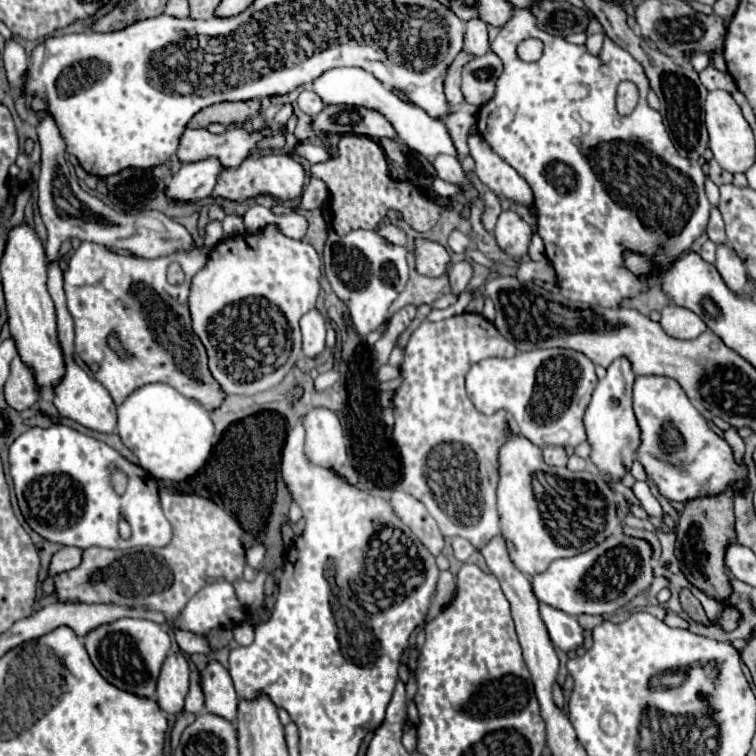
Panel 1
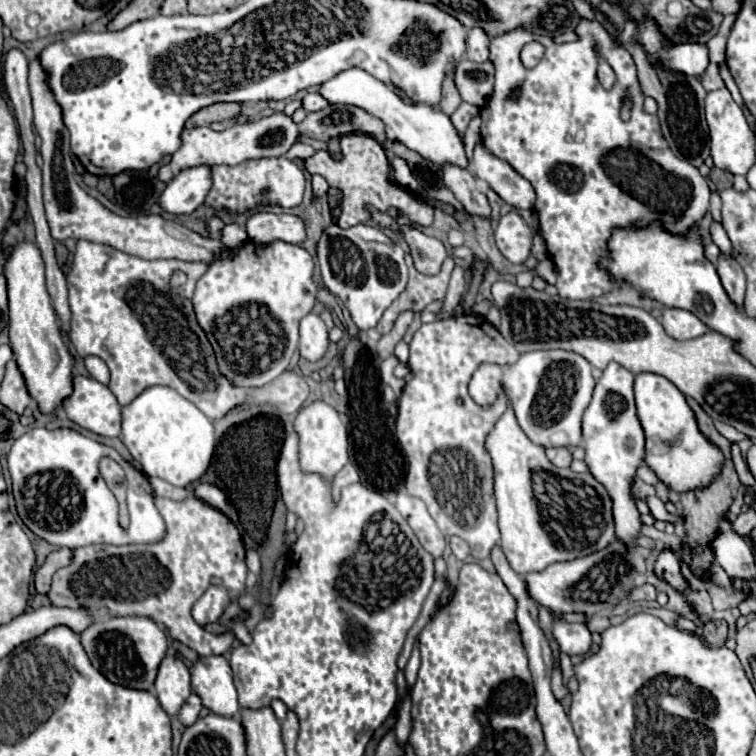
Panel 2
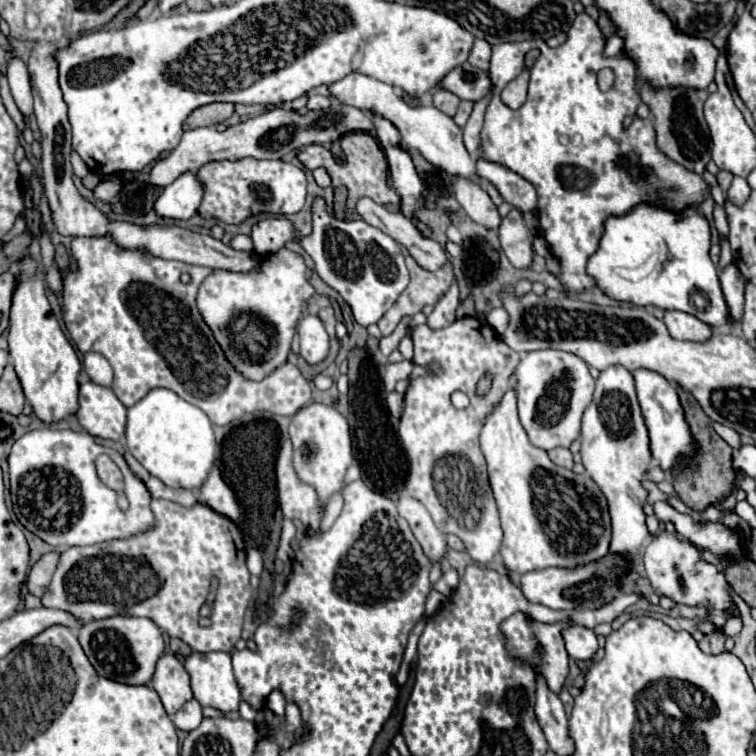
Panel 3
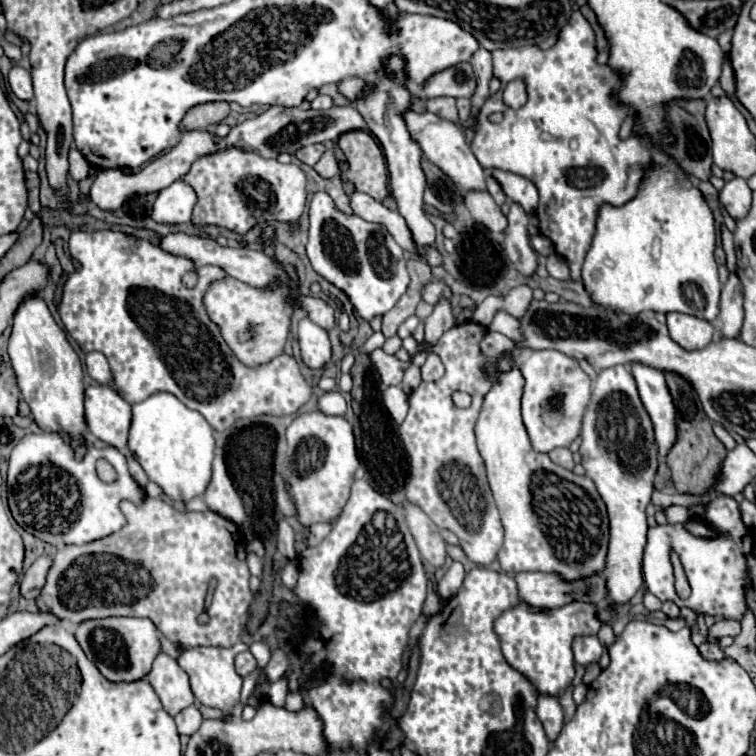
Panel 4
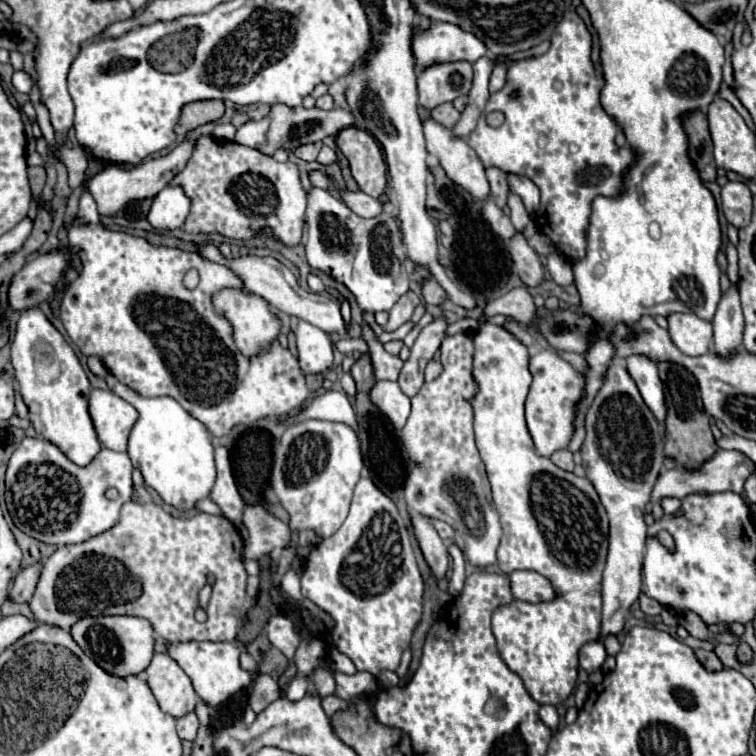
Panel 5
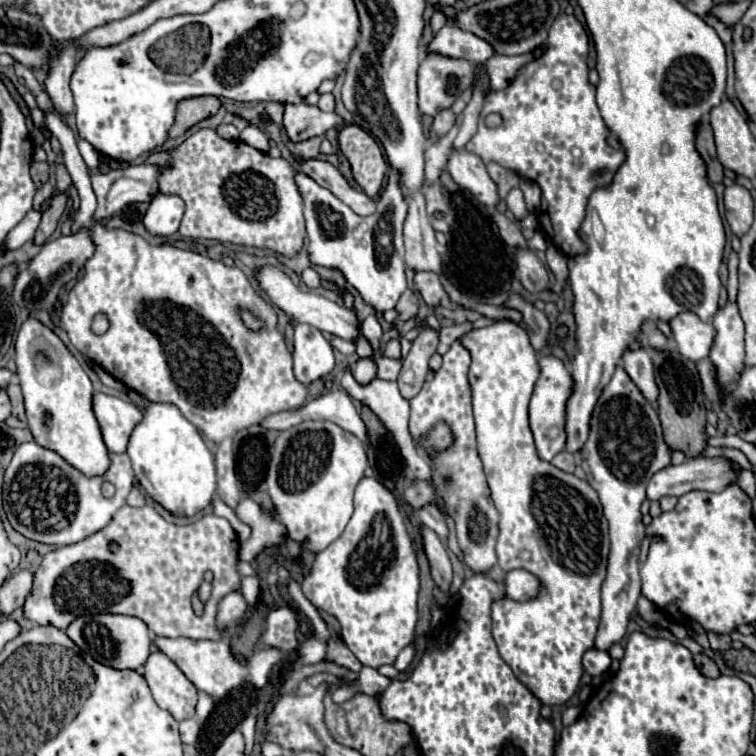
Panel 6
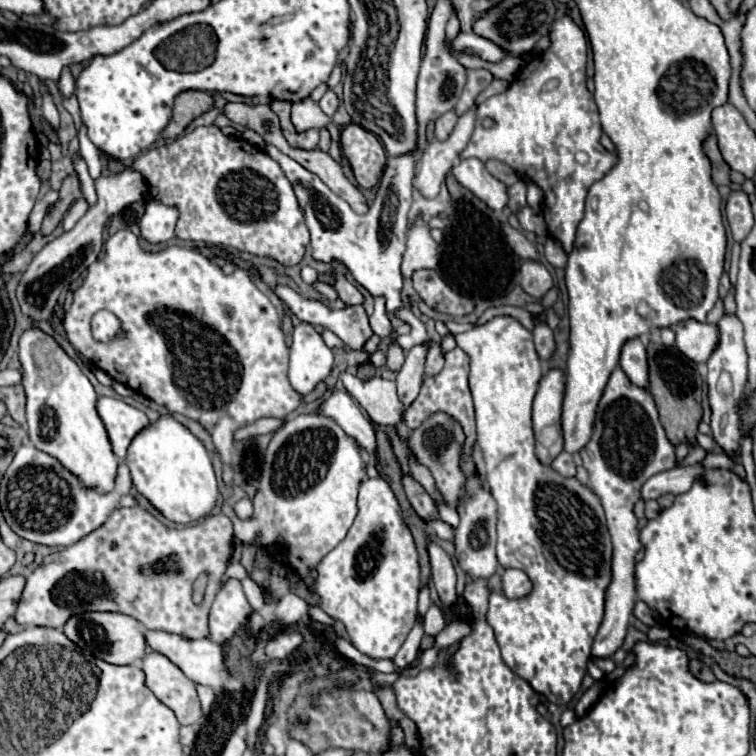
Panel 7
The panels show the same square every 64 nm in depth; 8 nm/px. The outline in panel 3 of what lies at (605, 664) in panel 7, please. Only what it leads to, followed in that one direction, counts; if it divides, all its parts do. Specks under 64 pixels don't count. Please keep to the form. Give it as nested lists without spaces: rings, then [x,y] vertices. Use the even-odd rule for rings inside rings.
[[[568,626],[562,630],[566,652],[574,660],[590,660],[598,650],[596,634],[584,626]]]

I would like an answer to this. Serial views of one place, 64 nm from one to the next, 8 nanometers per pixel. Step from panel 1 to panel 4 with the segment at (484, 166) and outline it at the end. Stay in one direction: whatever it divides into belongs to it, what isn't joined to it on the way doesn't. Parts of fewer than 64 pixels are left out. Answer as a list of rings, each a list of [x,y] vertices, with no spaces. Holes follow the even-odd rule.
[[[498,168],[490,170],[490,174],[492,174],[492,178],[496,178],[496,182],[502,186],[504,194],[512,202],[520,204],[526,212],[536,210],[536,206],[538,206],[538,190],[530,180],[526,180],[524,176],[506,172],[506,170],[498,170]]]

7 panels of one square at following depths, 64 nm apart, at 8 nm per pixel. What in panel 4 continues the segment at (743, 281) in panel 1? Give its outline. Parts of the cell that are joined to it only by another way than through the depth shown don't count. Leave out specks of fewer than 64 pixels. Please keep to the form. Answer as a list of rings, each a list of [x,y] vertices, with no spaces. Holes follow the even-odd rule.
[[[730,274],[726,284],[722,284],[722,300],[720,300],[720,320],[722,320],[722,334],[726,338],[736,338],[742,328],[742,284],[736,274]]]

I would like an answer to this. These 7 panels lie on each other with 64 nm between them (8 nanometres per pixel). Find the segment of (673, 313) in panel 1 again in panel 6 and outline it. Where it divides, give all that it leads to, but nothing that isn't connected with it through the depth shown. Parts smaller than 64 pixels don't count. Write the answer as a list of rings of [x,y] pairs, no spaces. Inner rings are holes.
[[[682,312],[670,320],[670,328],[674,328],[674,342],[678,352],[688,360],[706,358],[710,354],[710,346],[714,342],[714,326],[702,322],[692,312]]]

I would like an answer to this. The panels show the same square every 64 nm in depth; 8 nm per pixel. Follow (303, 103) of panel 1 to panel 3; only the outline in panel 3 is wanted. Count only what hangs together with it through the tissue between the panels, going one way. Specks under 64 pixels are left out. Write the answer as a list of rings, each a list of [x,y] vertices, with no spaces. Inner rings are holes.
[[[310,94],[306,106],[310,110],[326,110],[326,108],[330,108],[330,98],[328,96],[320,96],[320,94]]]

